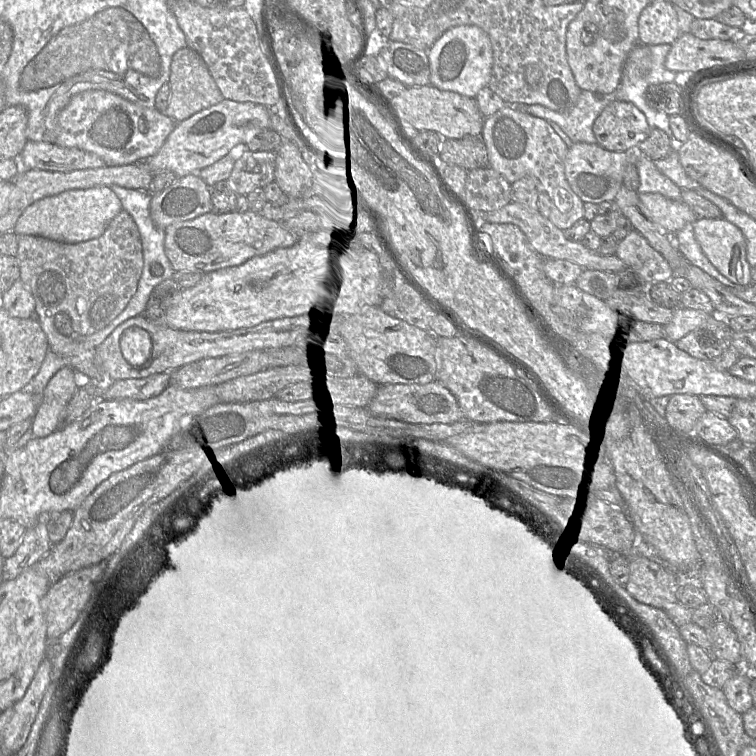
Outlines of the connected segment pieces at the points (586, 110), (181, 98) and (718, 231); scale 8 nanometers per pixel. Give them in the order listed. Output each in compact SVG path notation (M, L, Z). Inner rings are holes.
M582 91L575 107L566 113L559 113L545 106L534 104L527 109L516 109L535 117L557 123L564 133L574 142L597 143L593 124L603 109L610 103L603 101L602 95L591 91Z
M189 47L179 49L173 54L169 85L171 89L170 99L164 114L176 123L220 103L224 99L203 58Z
M697 218L694 235L712 265L731 282L752 284L752 268L746 259L746 240L741 230L725 218Z

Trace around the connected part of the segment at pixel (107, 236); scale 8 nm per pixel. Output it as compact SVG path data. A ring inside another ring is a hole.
M122 210L108 225L98 238L75 244L59 242L34 235L17 236L20 278L32 293L35 300L34 317L39 321L47 336L49 349L65 358L78 374L79 378L90 383L106 384L107 377L103 373L96 354L96 348L87 348L77 339L92 335L110 324L128 305L137 291L143 270L143 248L137 224L131 215ZM58 313L66 313L72 320L73 335L64 336L54 325L54 317Z

